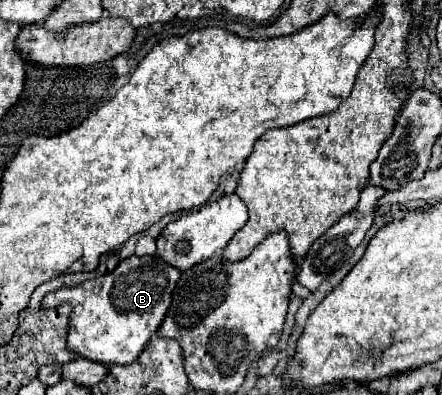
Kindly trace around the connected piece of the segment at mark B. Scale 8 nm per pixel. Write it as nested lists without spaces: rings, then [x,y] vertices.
[[[129,256],[105,276],[87,280],[79,286],[55,290],[57,298],[65,298],[73,310],[69,314],[67,346],[79,356],[99,364],[131,364],[145,348],[147,340],[159,330],[171,296],[179,280],[179,270],[153,256]]]

